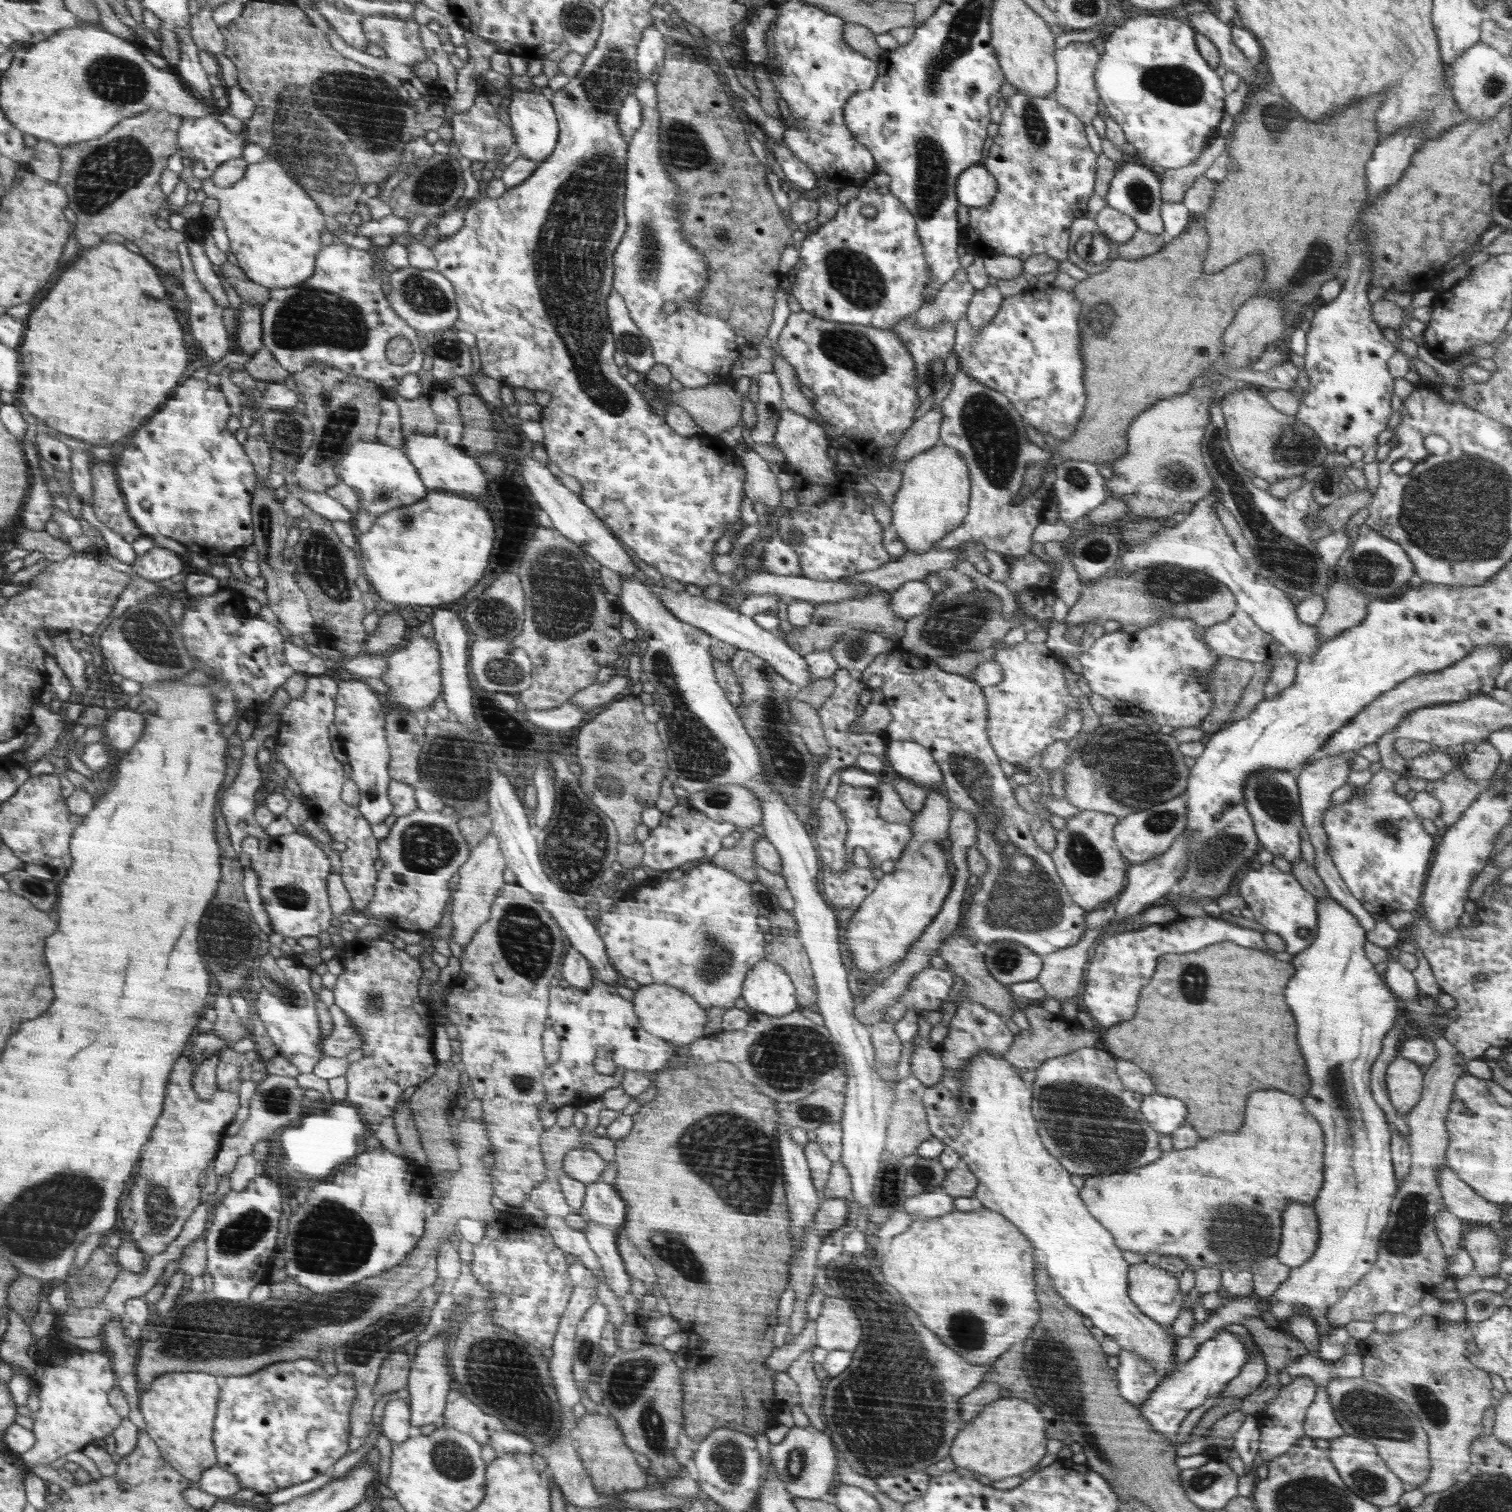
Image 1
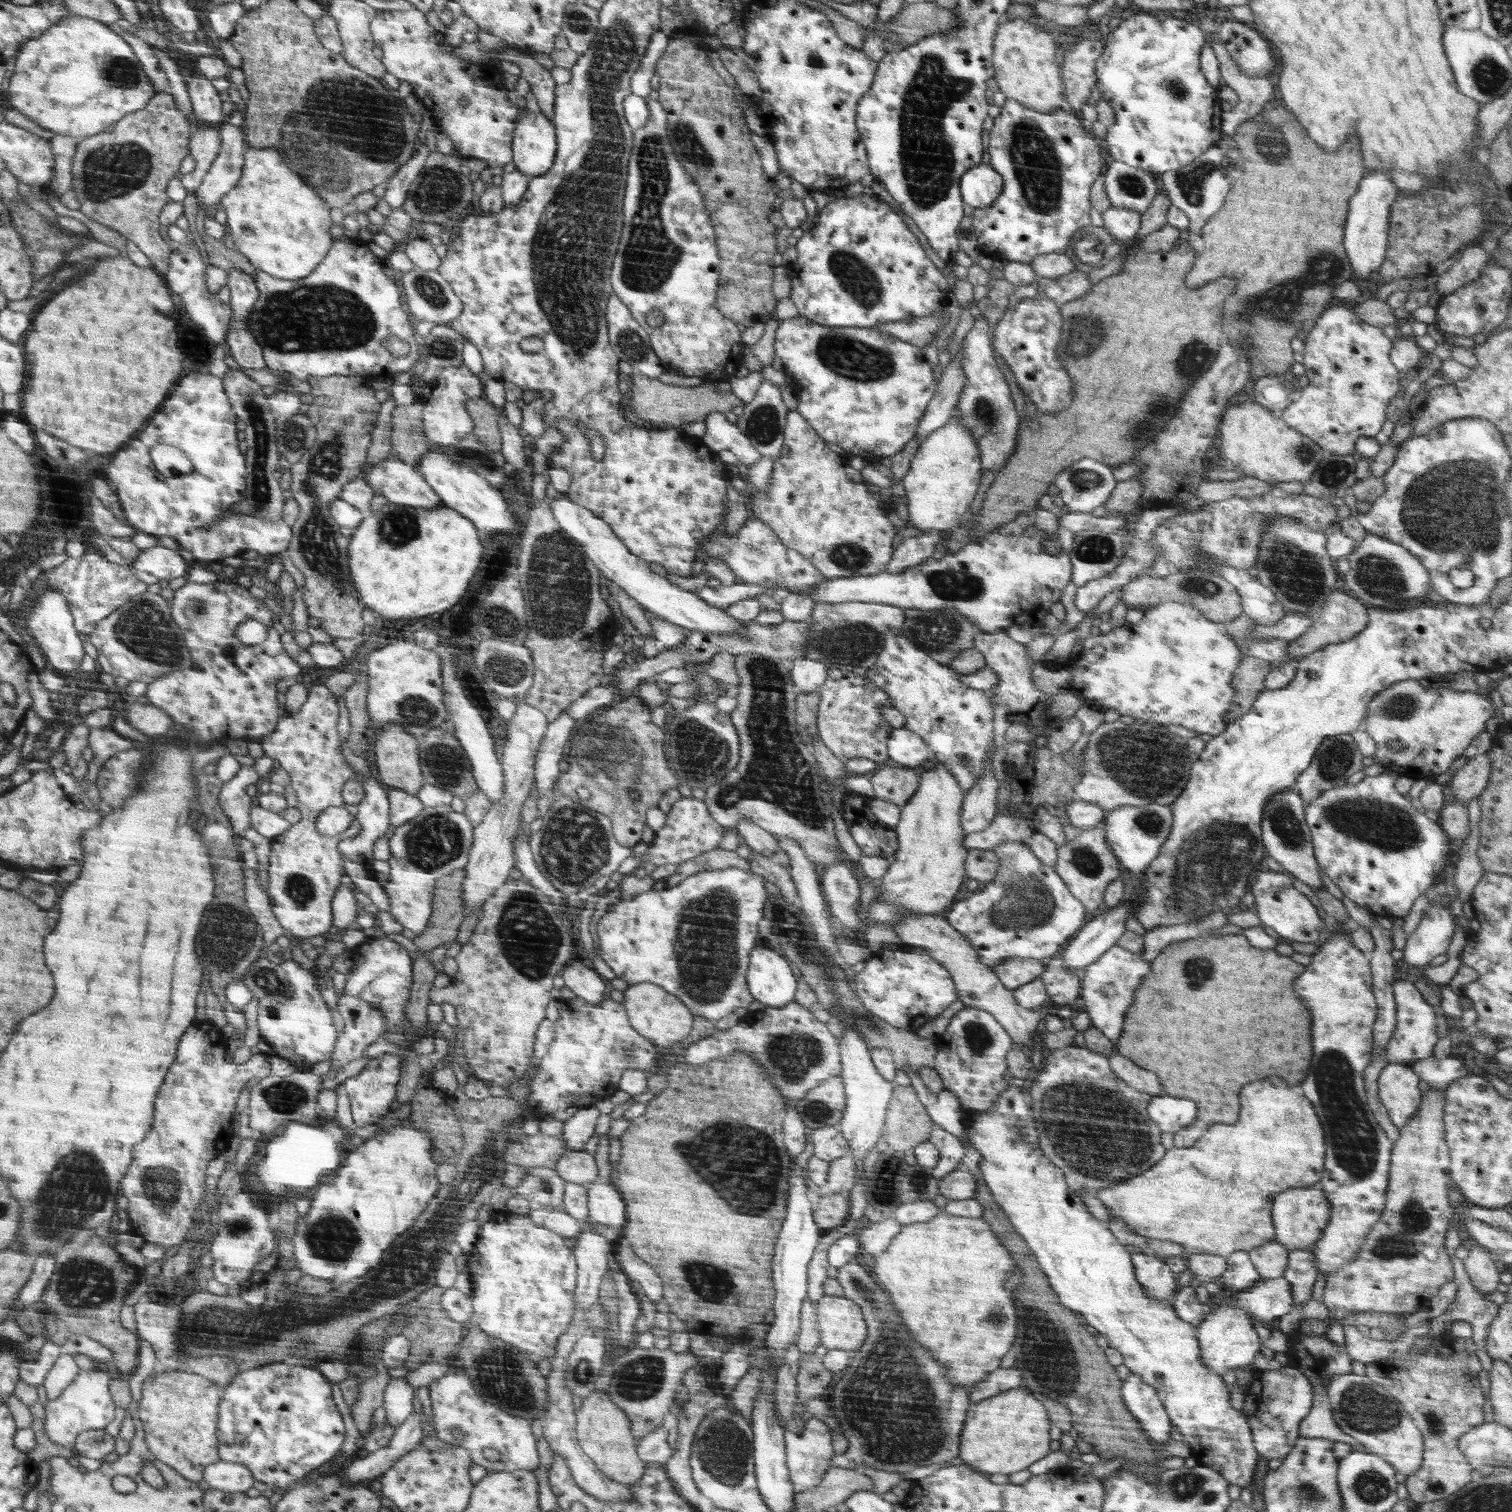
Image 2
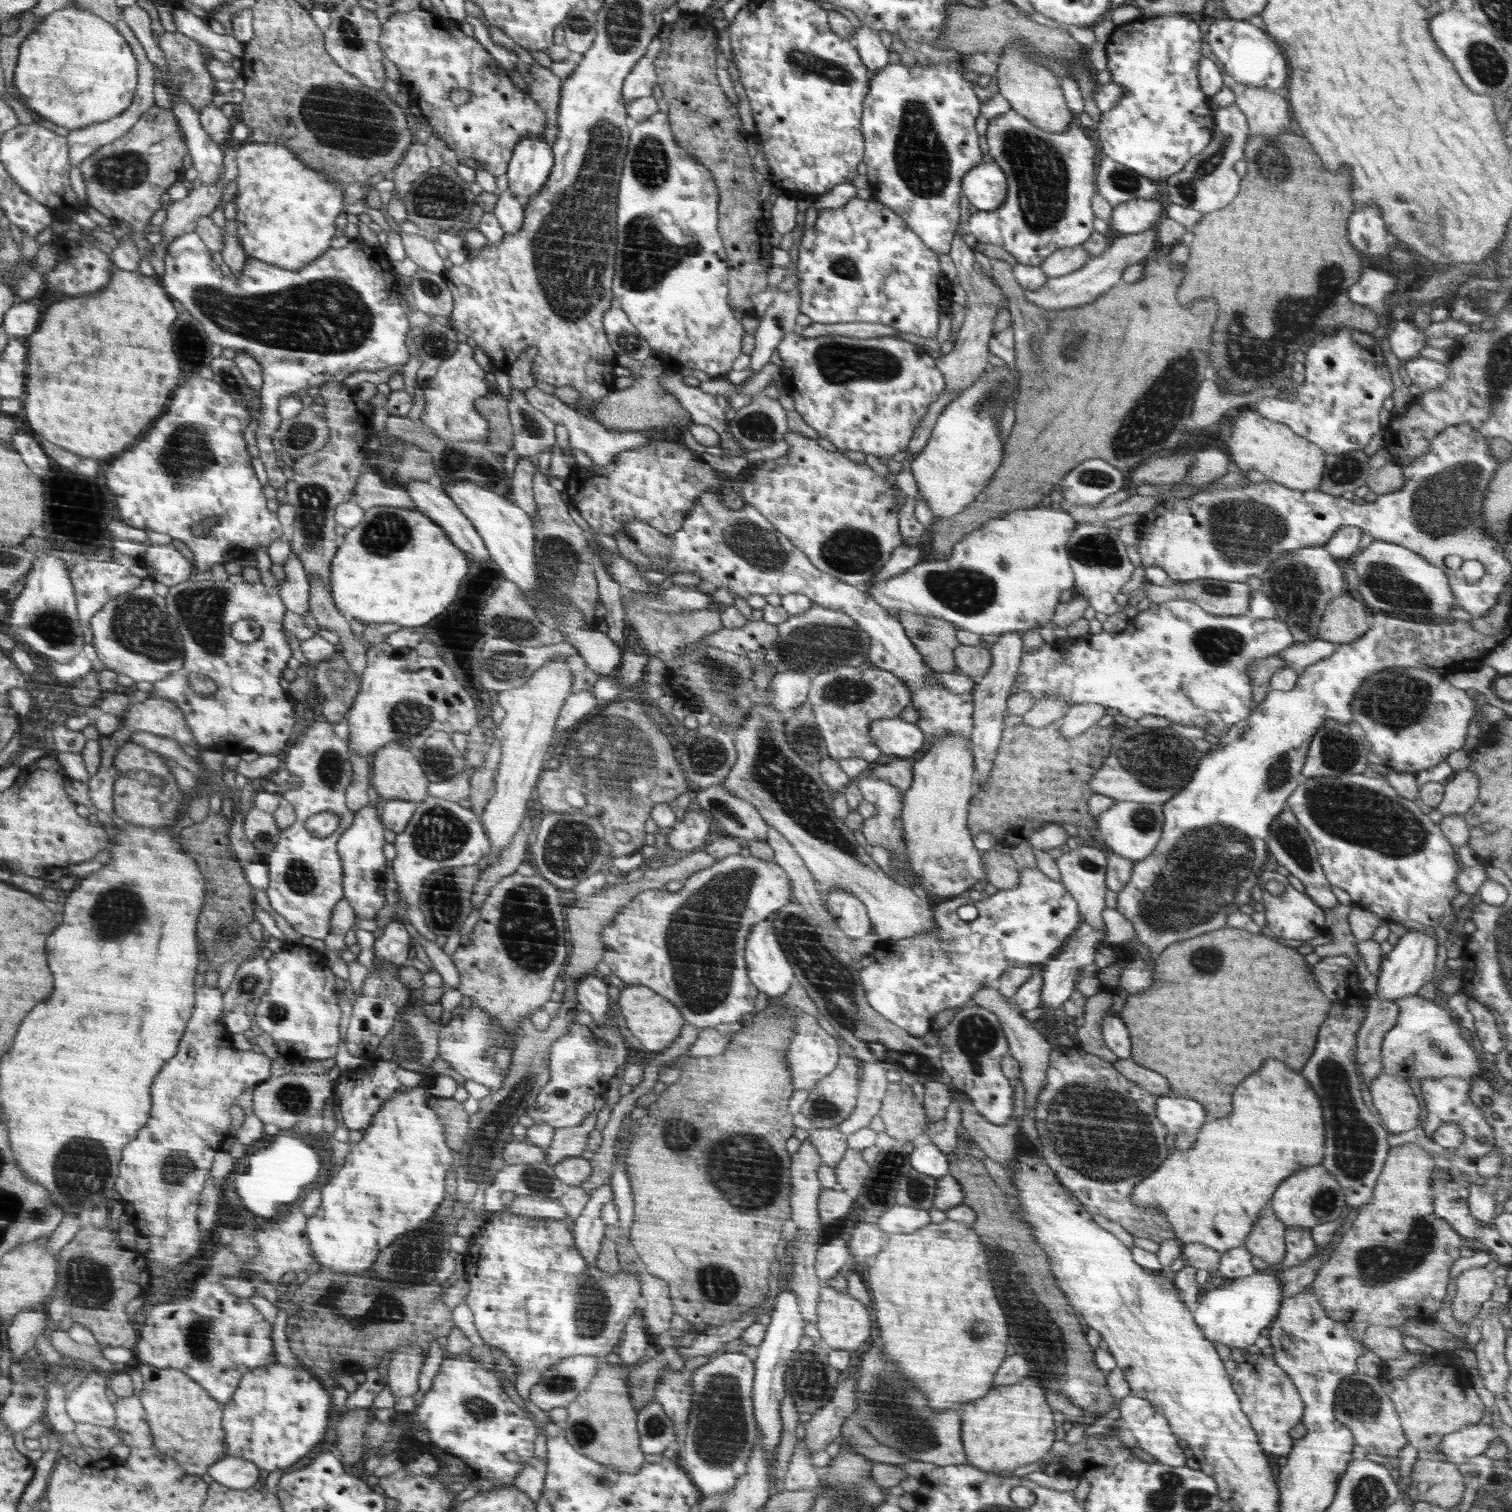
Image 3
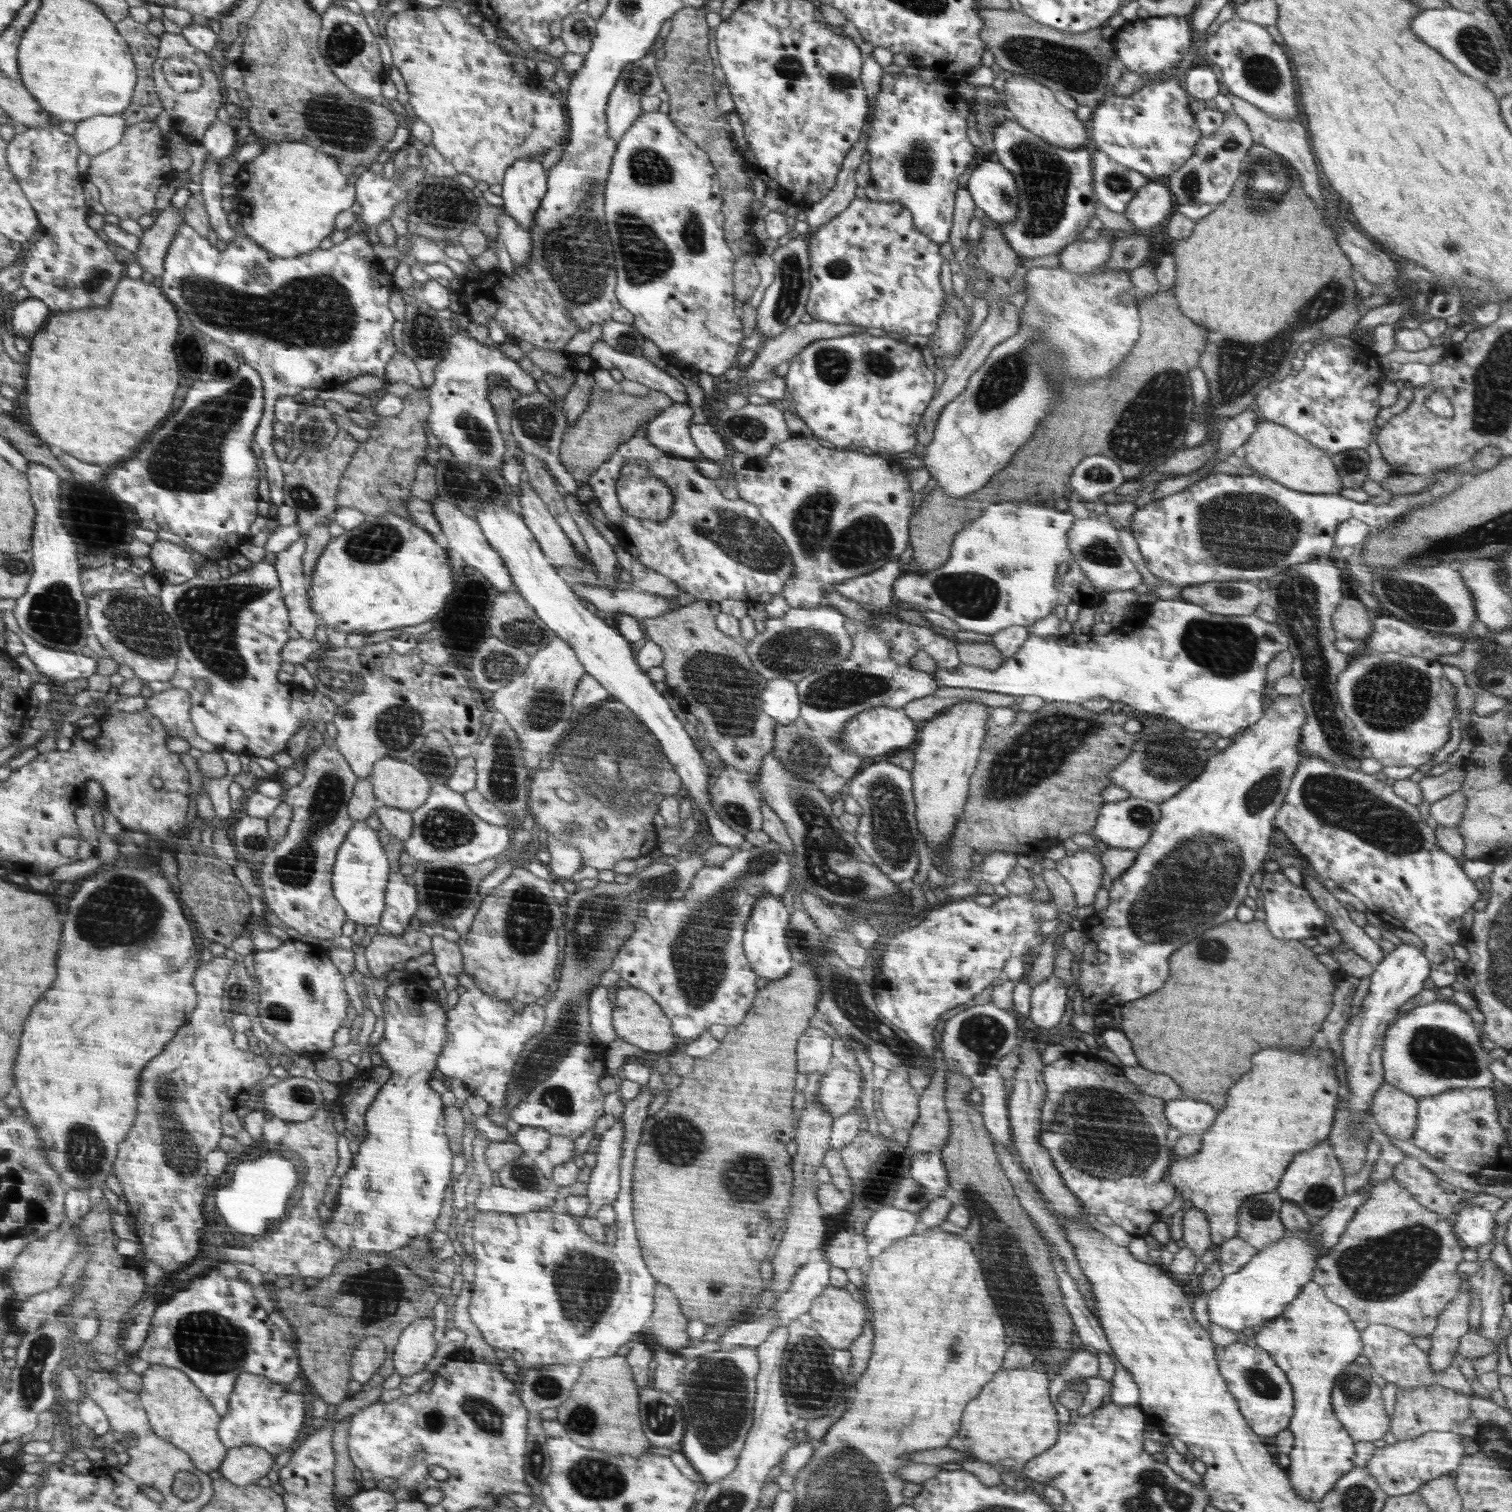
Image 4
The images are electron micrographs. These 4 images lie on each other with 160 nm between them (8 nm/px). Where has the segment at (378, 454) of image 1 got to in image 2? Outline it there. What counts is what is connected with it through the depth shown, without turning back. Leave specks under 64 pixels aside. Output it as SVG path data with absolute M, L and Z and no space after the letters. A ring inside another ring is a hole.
M396 456L371 464L371 467L368 467L365 472L365 481L375 490L376 495L382 494L388 502L393 504L407 505L412 508L432 508L444 505L439 493L424 480L418 467L409 465Z

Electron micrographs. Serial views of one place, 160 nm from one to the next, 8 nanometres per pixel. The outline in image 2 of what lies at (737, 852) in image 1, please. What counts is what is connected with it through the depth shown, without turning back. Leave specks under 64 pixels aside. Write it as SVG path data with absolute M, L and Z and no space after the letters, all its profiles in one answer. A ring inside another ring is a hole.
M717 847L703 852L696 858L678 864L680 867L678 867L676 874L686 878L705 870L718 870L732 866L749 870L749 861L750 859L740 857L735 851L727 851Z

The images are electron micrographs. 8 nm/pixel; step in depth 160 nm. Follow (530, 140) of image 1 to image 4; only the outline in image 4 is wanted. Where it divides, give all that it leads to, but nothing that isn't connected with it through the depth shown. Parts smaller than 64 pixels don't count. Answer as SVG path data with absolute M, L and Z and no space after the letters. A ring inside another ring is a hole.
M536 157L518 159L504 175L502 208L525 229L535 225L536 212L547 192L547 175L542 158Z

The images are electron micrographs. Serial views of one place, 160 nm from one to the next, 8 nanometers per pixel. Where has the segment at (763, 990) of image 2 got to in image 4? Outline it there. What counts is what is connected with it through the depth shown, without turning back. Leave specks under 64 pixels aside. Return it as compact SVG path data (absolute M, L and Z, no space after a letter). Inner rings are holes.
M762 895L760 908L756 908L756 916L752 916L752 924L748 924L748 936L743 936L743 949L748 952L748 960L752 960L752 968L756 974L766 980L778 980L788 975L794 968L794 958L787 944L787 928L790 926L790 910L782 906L776 895Z

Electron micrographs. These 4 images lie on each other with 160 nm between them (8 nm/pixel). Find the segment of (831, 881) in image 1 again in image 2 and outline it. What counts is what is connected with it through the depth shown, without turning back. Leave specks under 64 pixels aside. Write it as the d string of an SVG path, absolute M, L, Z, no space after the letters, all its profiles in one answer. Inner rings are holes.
M846 793L842 800L843 818L848 832L862 850L862 857L882 856L888 858L899 848L894 826L878 821L871 812L872 798L858 793Z

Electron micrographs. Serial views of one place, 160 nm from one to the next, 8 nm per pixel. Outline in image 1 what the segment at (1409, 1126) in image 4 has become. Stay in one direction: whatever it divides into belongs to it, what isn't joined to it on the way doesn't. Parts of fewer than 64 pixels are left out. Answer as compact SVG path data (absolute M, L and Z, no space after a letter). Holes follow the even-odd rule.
M1398 1056L1387 1066L1385 1081L1394 1108L1401 1115L1407 1115L1422 1094L1423 1074L1420 1065Z

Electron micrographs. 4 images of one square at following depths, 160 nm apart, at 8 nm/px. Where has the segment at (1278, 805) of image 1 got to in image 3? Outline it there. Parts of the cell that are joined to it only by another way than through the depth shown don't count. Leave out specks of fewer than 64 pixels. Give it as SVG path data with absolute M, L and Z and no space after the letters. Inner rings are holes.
M1285 808L1283 812L1280 812L1279 816L1272 820L1270 828L1268 828L1268 836L1267 847L1272 860L1278 865L1287 868L1290 875L1300 880L1304 885L1305 893L1316 901L1318 906L1326 910L1340 903L1332 893L1331 885L1327 882L1322 867L1318 862L1317 850L1312 837L1290 810Z

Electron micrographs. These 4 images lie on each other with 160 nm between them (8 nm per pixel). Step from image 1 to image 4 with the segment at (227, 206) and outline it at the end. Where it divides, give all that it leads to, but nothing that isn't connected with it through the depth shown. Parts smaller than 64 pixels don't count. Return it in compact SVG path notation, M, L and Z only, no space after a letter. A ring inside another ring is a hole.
M269 143L262 152L249 163L243 163L239 173L232 182L236 188L238 200L235 208L241 220L239 231L245 232L262 248L266 248L280 258L294 258L306 255L318 249L318 244L332 234L334 220L340 212L349 210L354 204L354 187L348 186L346 176L342 174L339 161L326 152L318 152L309 144L276 144Z

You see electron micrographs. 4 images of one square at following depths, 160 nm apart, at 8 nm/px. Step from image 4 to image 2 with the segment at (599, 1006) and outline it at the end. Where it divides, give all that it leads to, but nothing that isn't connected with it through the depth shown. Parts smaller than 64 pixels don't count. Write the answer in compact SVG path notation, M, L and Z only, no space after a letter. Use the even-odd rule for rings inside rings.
M585 958L574 960L562 973L566 988L570 988L575 996L582 997L590 1004L598 1004L604 998L606 984L604 980L590 970L590 964Z

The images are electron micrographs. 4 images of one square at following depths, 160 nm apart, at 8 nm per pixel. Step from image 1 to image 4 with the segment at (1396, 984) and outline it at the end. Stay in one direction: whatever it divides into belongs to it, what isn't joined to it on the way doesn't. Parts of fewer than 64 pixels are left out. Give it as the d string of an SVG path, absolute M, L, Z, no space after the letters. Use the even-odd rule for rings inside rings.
M1441 997L1413 1008L1386 1029L1384 1080L1418 1099L1450 1089L1488 1088L1495 1078L1488 1070L1492 1060L1480 1043L1480 1034L1467 1011L1451 999Z

